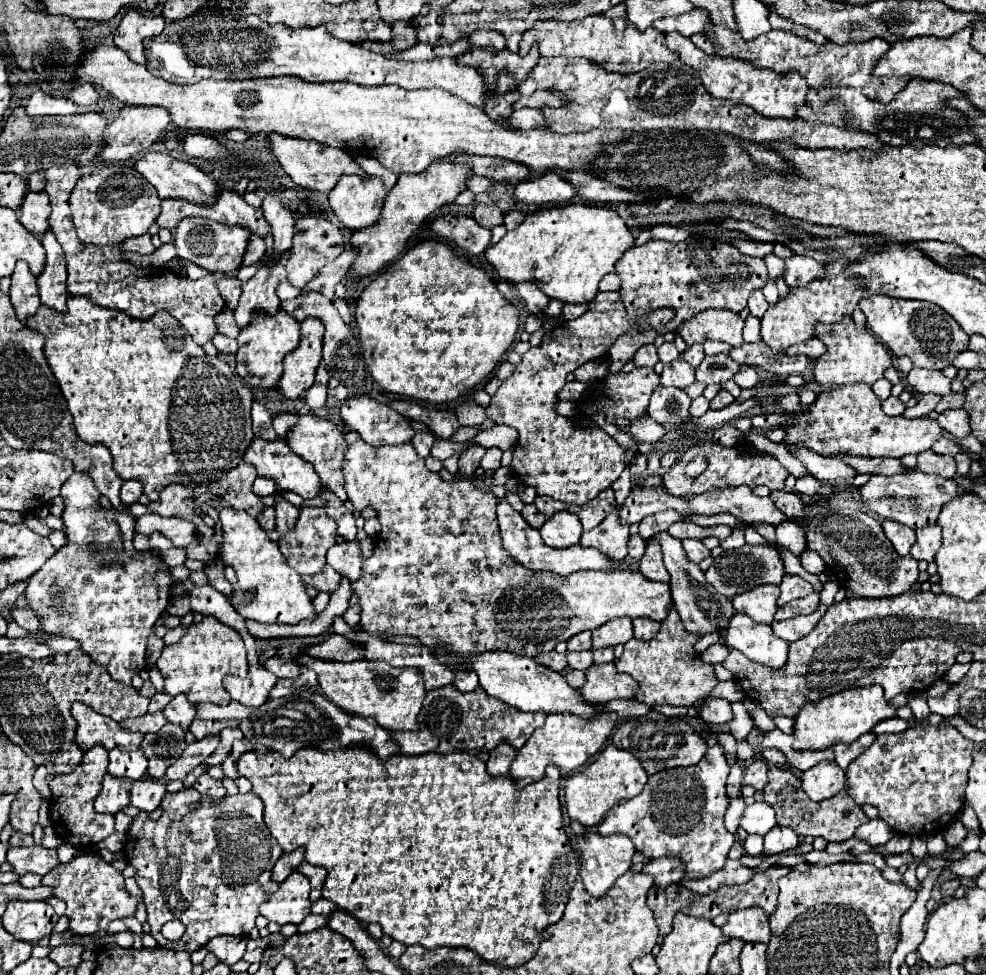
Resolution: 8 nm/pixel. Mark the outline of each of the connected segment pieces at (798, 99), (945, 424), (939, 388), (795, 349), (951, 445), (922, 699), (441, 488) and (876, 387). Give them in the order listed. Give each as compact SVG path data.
M678 32L666 34L664 44L672 52L678 54L680 62L684 62L686 66L690 66L690 68L700 72L704 88L714 98L732 100L736 104L746 104L746 106L754 108L760 116L766 116L766 118L792 118L792 116L796 116L796 108L800 104L804 104L804 98L806 98L806 92L808 92L808 84L796 72L776 74L772 70L760 70L760 68L756 68L756 66L752 66L752 64L748 64L744 60L718 58L714 54L708 56L700 48L696 48L690 38L680 36Z
M962 408L960 410L948 410L948 412L940 414L936 420L944 430L948 430L956 438L964 438L970 434L970 420Z
M912 368L910 374L908 374L908 384L920 392L920 394L926 394L926 392L932 392L932 394L948 394L950 392L950 380L942 374L942 372L936 372L936 370L922 370L922 368Z
M812 338L812 340L806 340L804 344L796 344L796 346L792 346L792 348L788 348L784 354L788 354L788 356L794 356L794 354L804 354L804 356L808 356L808 358L818 358L818 356L822 356L824 354L824 350L826 350L826 346L824 344L820 344L820 340L818 338Z
M940 438L940 440L936 440L936 444L932 444L932 450L934 450L936 454L956 456L956 454L960 452L960 446L958 446L954 440L950 440L950 438Z
M916 694L916 696L908 696L908 708L912 710L912 714L914 714L914 718L918 718L918 720L924 720L924 718L928 718L928 714L930 714L930 710L928 710L928 704L926 704L926 694Z
M356 440L344 454L344 480L354 508L374 508L382 524L376 550L364 560L360 580L352 584L352 592L360 600L360 626L368 634L406 634L418 638L428 648L436 648L444 640L448 652L460 652L460 656L504 650L534 658L540 652L554 650L556 640L566 642L584 630L600 628L608 620L640 616L662 622L674 608L670 584L652 582L640 570L576 572L562 578L520 566L502 548L494 510L498 498L476 488L468 478L456 476L452 482L444 482L440 474L426 468L424 458L416 454L412 444L374 448L364 440Z
M880 378L876 384L872 384L872 390L876 392L876 396L878 396L880 400L886 400L886 398L890 398L892 384L890 384L886 378Z

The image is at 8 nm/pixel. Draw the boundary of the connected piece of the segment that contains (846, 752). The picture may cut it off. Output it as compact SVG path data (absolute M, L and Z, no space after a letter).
M864 734L864 736L860 736L860 740L856 740L856 742L852 742L852 744L834 744L832 748L834 748L834 752L836 752L836 764L838 764L842 770L846 770L848 764L850 764L852 760L856 760L874 740L876 740L876 734Z

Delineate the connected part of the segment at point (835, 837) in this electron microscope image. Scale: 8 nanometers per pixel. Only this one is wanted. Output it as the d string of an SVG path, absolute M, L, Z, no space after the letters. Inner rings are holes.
M770 766L768 778L770 778L770 782L764 788L766 804L770 804L776 810L776 822L780 826L790 826L800 838L822 836L828 842L844 842L854 836L854 830L860 824L868 822L868 816L862 812L862 808L858 804L854 804L854 800L848 796L848 792L838 792L836 796L832 796L828 800L812 802L800 788L800 780L792 774L792 770Z

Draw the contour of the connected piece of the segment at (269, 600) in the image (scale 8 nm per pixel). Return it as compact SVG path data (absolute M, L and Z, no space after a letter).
M230 506L222 508L218 514L220 514L220 522L222 522L222 536L224 536L222 562L232 566L238 576L238 582L236 582L238 592L232 592L232 598L230 598L230 604L234 606L234 610L242 618L252 618L258 622L274 622L274 624L298 624L300 620L316 618L318 612L314 610L312 598L306 594L306 586L304 586L300 574L288 566L280 548L268 538L268 534L262 530L258 520L248 516L244 510L234 510Z

